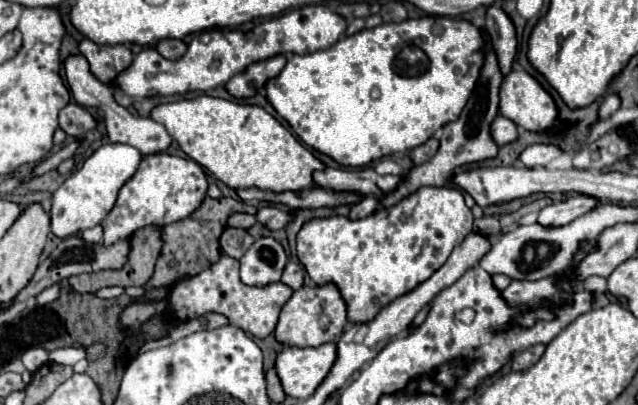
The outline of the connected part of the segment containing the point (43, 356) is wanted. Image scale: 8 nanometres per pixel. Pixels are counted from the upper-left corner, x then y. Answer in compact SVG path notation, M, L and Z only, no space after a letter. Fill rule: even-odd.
M29 348L23 352L21 360L29 372L37 372L37 368L41 368L41 364L49 360L49 354L43 348Z

